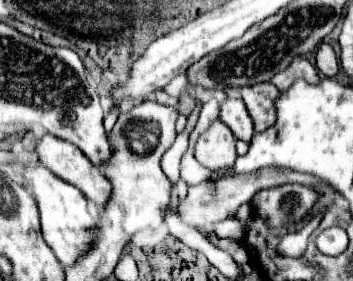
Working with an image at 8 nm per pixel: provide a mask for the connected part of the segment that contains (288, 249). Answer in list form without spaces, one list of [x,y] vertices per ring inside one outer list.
[[[312,217],[302,223],[302,229],[290,233],[288,237],[282,237],[280,245],[278,245],[278,253],[284,257],[302,257],[306,251],[308,239],[310,239],[312,231],[318,227],[318,223],[320,223],[320,217]]]

